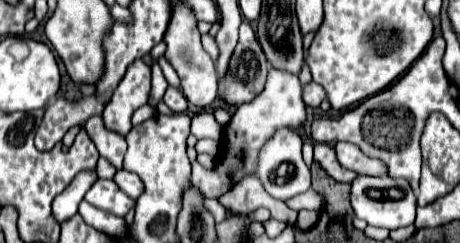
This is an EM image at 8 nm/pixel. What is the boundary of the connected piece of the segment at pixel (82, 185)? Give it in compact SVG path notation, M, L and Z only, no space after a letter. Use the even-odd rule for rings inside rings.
M83 171L73 179L73 183L71 183L71 187L67 187L67 191L63 191L59 197L55 197L53 211L55 211L55 217L59 219L59 223L69 219L73 213L77 213L77 207L79 207L81 199L85 197L91 183L95 183L95 181L97 181L95 171L93 173Z

